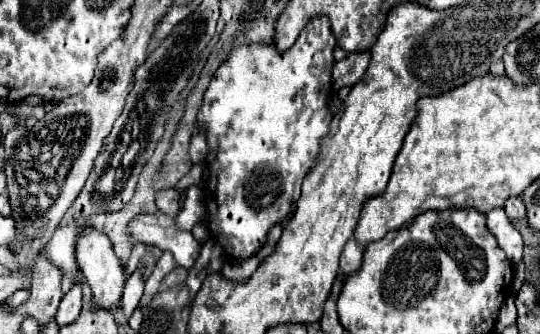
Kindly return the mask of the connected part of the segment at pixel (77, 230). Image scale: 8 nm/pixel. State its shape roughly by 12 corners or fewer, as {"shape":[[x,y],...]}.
{"shape":[[88,221],[60,223],[40,255],[58,265],[62,291],[80,273],[76,243]]}

